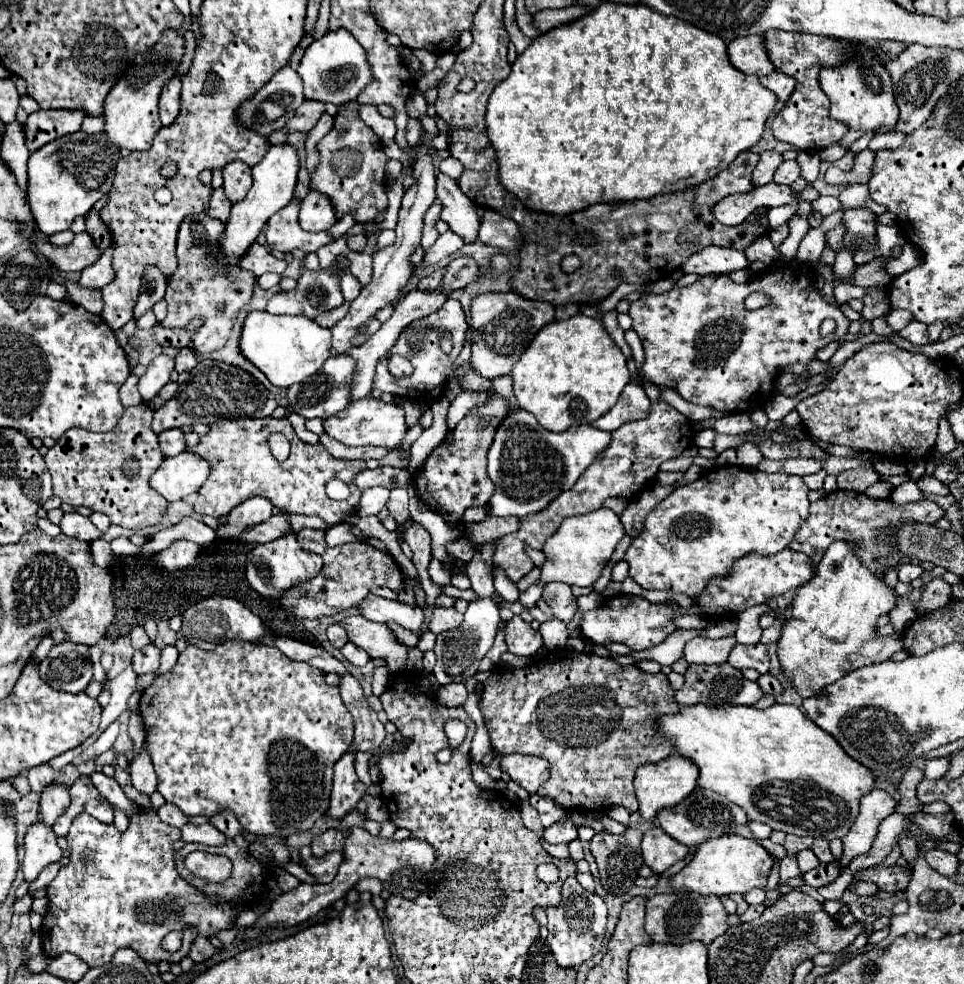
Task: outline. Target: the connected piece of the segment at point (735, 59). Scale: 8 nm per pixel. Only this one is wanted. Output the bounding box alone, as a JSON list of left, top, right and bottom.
[727,35,775,77]

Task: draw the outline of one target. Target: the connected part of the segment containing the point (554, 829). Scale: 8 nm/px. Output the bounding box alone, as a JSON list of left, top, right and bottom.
[545,821,577,843]

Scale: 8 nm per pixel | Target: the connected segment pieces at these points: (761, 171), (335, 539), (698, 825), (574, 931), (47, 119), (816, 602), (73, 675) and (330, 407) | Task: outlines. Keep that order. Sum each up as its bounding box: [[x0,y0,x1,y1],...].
[[753,151,783,187],[325,522,368,547],[657,787,747,847],[547,877,607,967],[25,109,87,153],[777,541,903,697],[39,641,93,693],[287,355,353,419]]

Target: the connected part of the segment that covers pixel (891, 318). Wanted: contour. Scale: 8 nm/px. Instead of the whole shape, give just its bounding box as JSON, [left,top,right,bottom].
[885,309,913,331]

